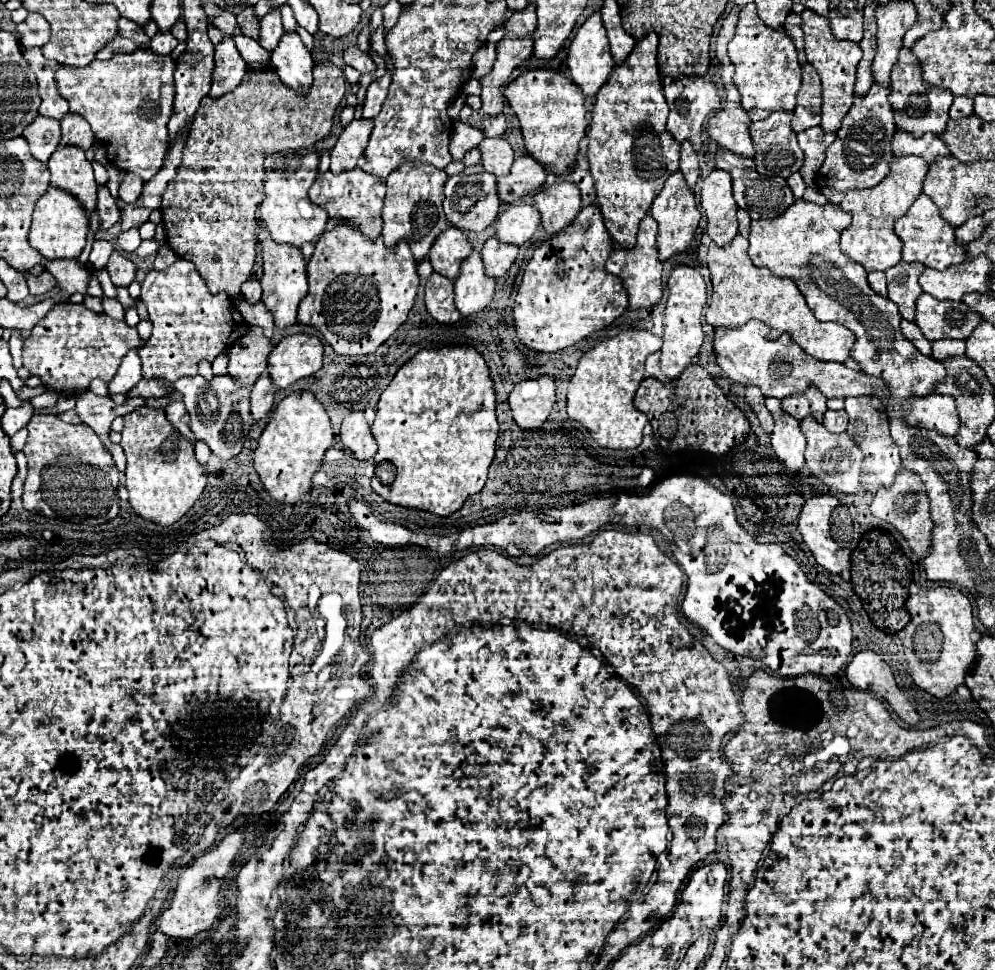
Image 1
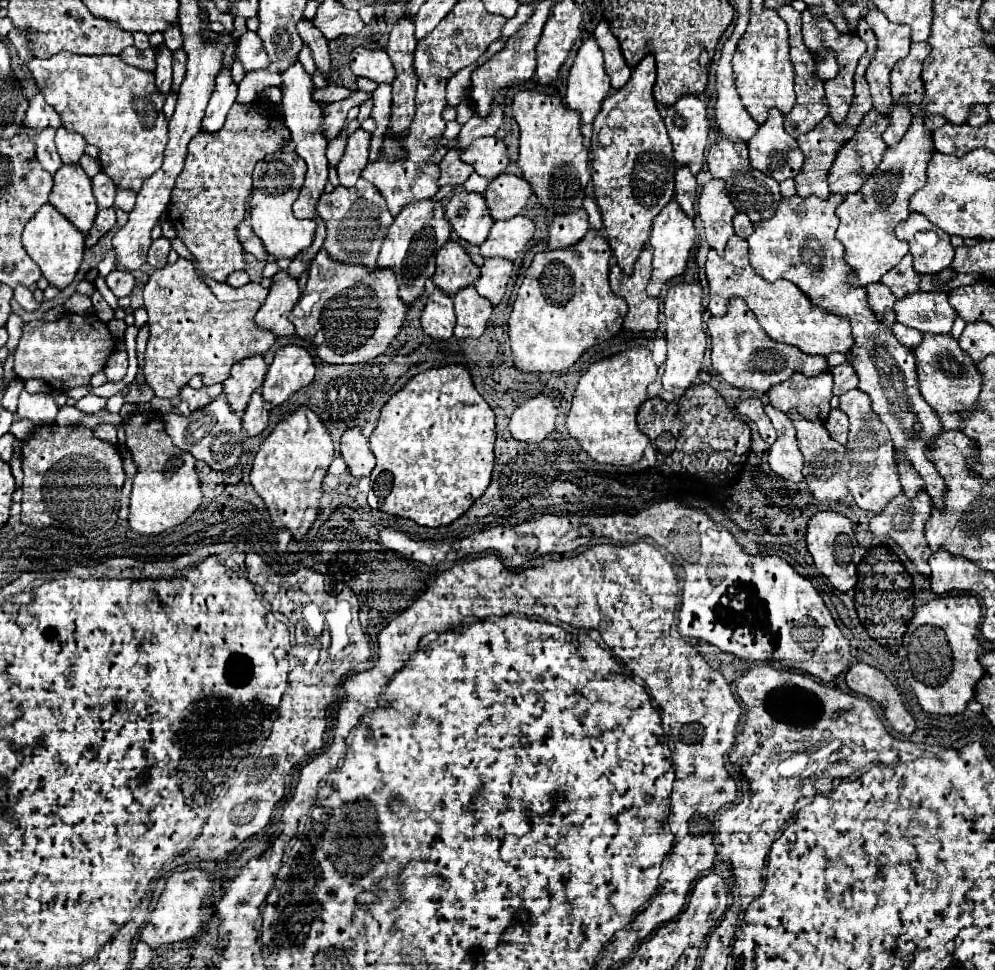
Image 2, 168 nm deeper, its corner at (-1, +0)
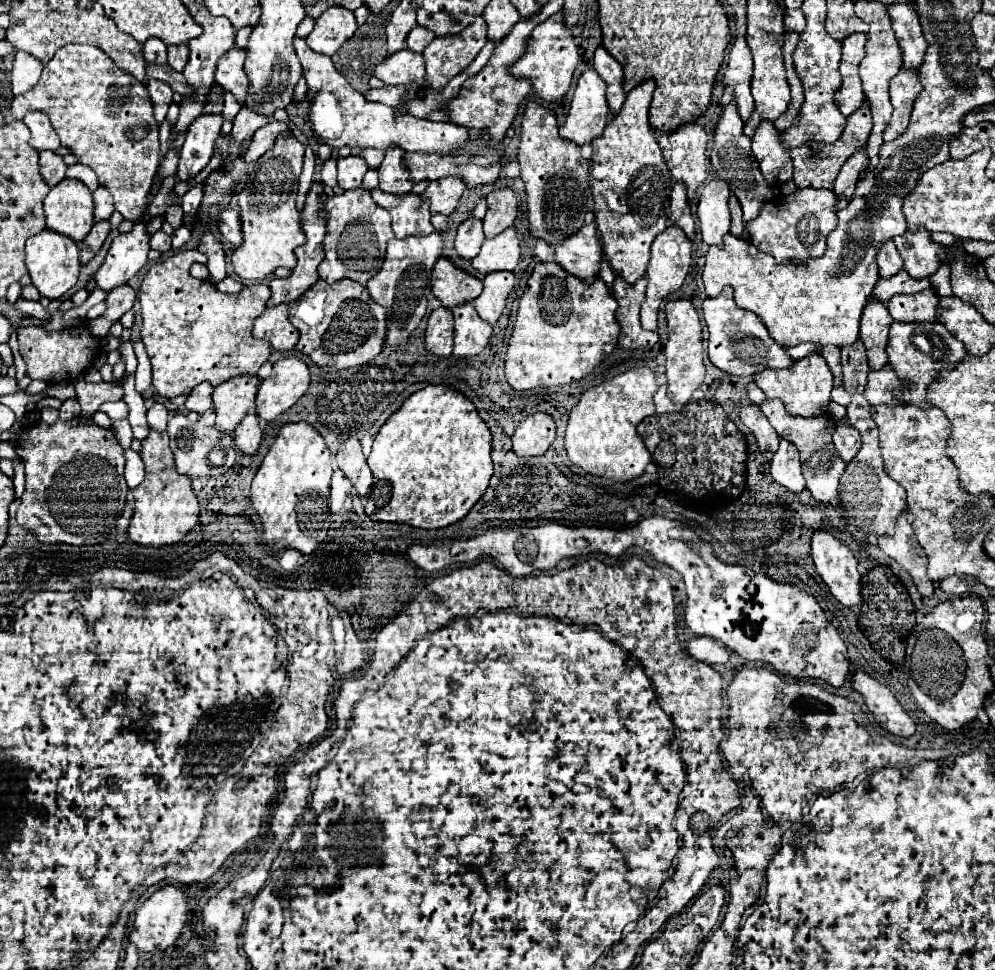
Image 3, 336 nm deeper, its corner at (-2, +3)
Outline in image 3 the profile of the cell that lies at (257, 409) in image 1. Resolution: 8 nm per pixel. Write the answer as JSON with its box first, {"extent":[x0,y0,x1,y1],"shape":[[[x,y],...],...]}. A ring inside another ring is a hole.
{"extent":[232,413,262,455],"shape":[[[250,413],[242,419],[242,423],[234,429],[232,439],[234,445],[244,453],[244,455],[256,455],[258,447],[260,447],[260,439],[262,439],[262,429],[258,425],[258,415]]]}

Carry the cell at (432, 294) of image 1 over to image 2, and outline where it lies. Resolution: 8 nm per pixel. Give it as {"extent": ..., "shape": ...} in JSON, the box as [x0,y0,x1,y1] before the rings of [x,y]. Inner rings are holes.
{"extent":[421,288,453,340],"shape":[[[435,288],[435,292],[429,296],[425,310],[421,314],[421,326],[423,330],[437,340],[447,340],[453,336],[453,298]]]}

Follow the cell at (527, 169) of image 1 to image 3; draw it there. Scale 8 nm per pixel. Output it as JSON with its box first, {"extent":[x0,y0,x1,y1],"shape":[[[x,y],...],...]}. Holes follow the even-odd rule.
{"extent":[482,189,518,239],"shape":[[[498,189],[486,197],[486,203],[488,211],[482,221],[482,229],[486,239],[492,239],[492,235],[498,235],[506,231],[506,227],[512,227],[518,213],[518,199],[512,189]]]}

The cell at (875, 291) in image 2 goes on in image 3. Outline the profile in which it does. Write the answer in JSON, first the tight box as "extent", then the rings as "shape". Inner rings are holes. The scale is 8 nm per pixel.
{"extent":[860,299,892,371],"shape":[[[870,299],[860,323],[860,341],[866,347],[868,365],[872,371],[882,369],[886,365],[886,341],[888,341],[888,329],[892,325],[892,317],[882,301]]]}

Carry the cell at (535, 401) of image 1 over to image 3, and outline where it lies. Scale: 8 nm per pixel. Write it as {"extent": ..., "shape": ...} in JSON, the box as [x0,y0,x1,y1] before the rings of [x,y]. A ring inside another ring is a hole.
{"extent":[512,413,556,457],"shape":[[[534,413],[526,417],[512,435],[512,449],[518,457],[540,457],[548,451],[556,437],[554,419],[548,413]]]}

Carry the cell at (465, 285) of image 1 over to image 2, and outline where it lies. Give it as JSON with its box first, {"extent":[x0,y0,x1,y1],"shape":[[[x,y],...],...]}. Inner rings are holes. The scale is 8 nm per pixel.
{"extent":[455,286,493,338],"shape":[[[465,286],[461,288],[455,296],[455,314],[457,314],[457,326],[455,326],[455,336],[457,338],[477,338],[483,334],[487,320],[491,316],[493,306],[485,302],[475,290],[475,286]]]}

